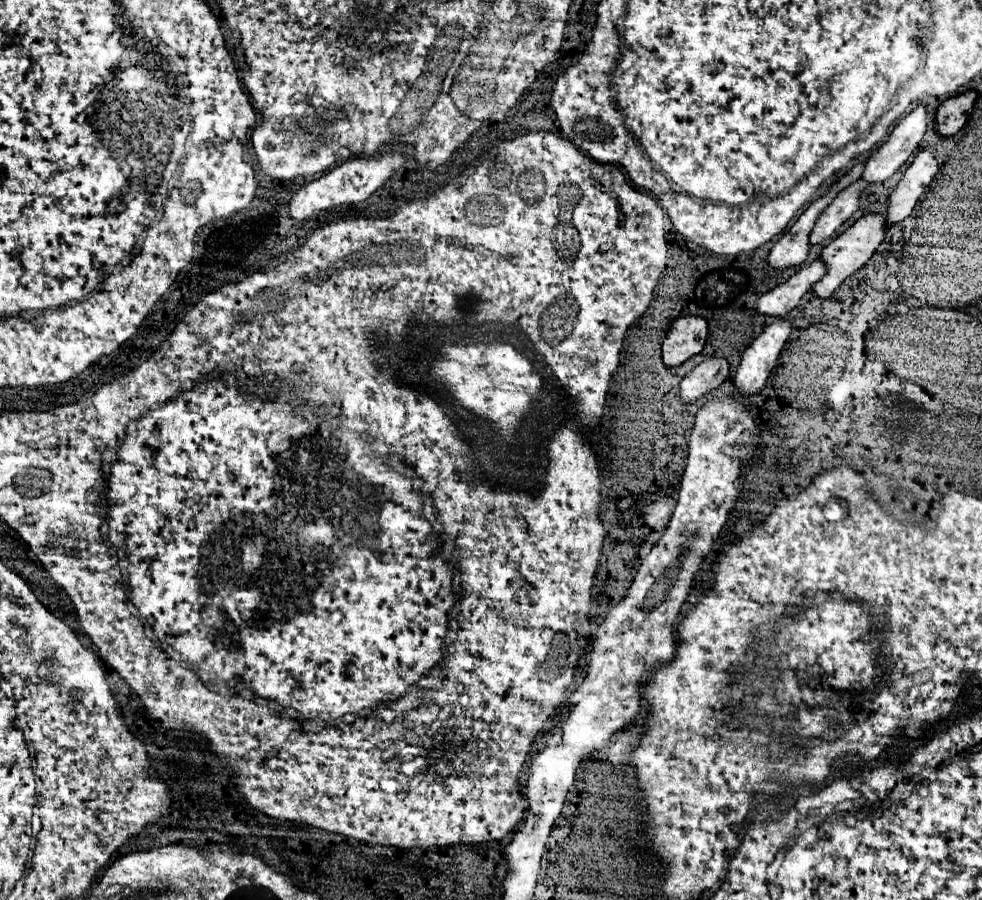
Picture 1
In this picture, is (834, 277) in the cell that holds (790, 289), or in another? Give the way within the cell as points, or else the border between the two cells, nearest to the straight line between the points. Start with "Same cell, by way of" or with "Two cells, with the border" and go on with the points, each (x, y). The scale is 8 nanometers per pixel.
Two cells, with the border (811, 293), (813, 284), (819, 282), (827, 271), (827, 264), (820, 258)

